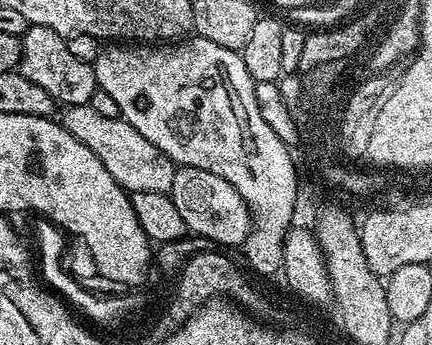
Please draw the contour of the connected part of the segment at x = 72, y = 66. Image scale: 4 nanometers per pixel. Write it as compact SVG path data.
M30 25L29 29L21 38L21 63L19 71L31 83L43 87L47 95L51 95L58 106L68 107L71 105L87 105L91 95L95 95L97 80L92 65L83 63L83 59L71 55L65 38L55 35L51 27L39 27Z

